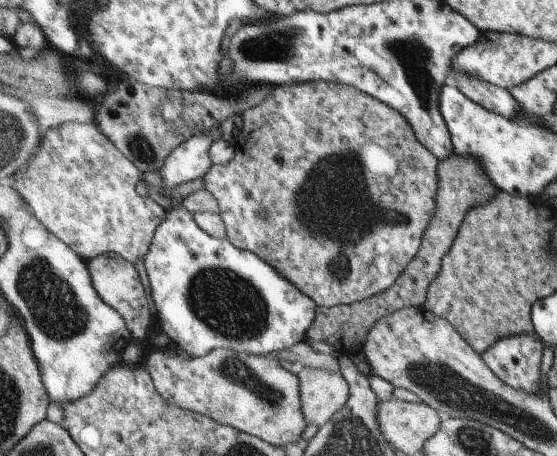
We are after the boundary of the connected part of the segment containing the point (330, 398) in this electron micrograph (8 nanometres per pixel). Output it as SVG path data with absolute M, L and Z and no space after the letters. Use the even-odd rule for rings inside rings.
M303 366L298 372L302 414L308 424L326 425L349 401L348 380L340 373Z

